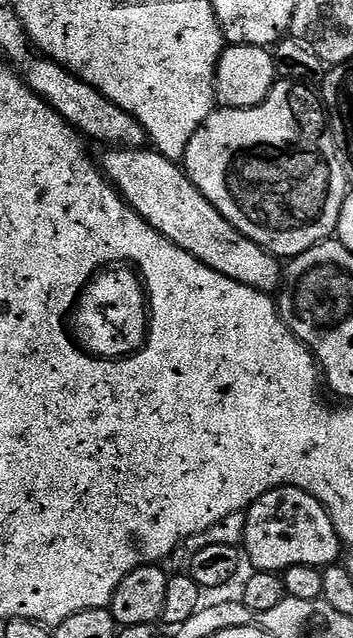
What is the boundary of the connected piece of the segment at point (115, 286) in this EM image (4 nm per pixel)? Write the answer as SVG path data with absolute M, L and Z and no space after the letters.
M112 267L95 275L79 295L72 333L80 348L94 358L127 358L145 346L149 320L145 286L138 273L128 267Z

